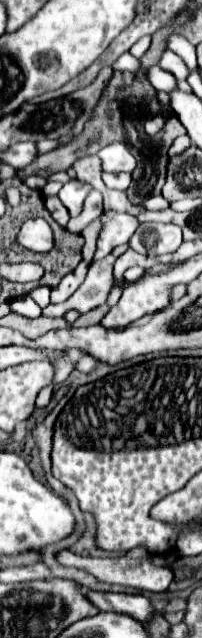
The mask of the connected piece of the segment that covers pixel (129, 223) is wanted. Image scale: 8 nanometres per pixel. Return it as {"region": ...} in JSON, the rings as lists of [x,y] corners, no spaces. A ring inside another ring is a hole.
{"region":[[[104,212],[100,216],[104,228],[98,237],[97,248],[93,260],[107,256],[116,246],[122,246],[130,240],[139,226],[136,216],[120,214],[120,212]]]}

